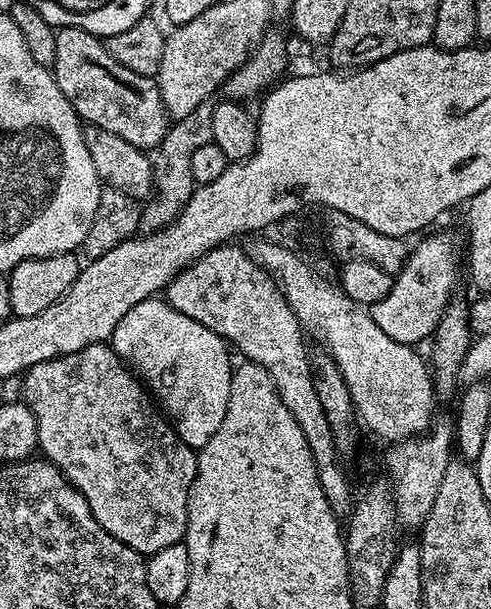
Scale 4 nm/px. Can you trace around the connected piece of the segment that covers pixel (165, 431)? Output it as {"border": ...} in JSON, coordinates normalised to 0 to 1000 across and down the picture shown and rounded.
{"border":[[[216,563],[173,568],[173,575],[157,575],[149,581],[118,585],[100,594],[84,594],[75,601],[67,601],[51,612],[45,624],[45,662],[53,663],[75,693],[77,741],[128,773],[130,785],[169,813],[173,824],[181,824],[181,837],[189,837],[189,851],[198,851],[198,857],[206,857],[206,864],[224,880],[255,890],[255,897],[263,897],[273,906],[285,910],[336,903],[336,897],[363,893],[379,882],[385,805],[393,798],[401,778],[399,737],[387,736],[363,716],[348,700],[348,691],[326,675],[318,658],[303,649],[301,639],[277,622],[267,606],[242,589],[242,583],[234,576]]]}

